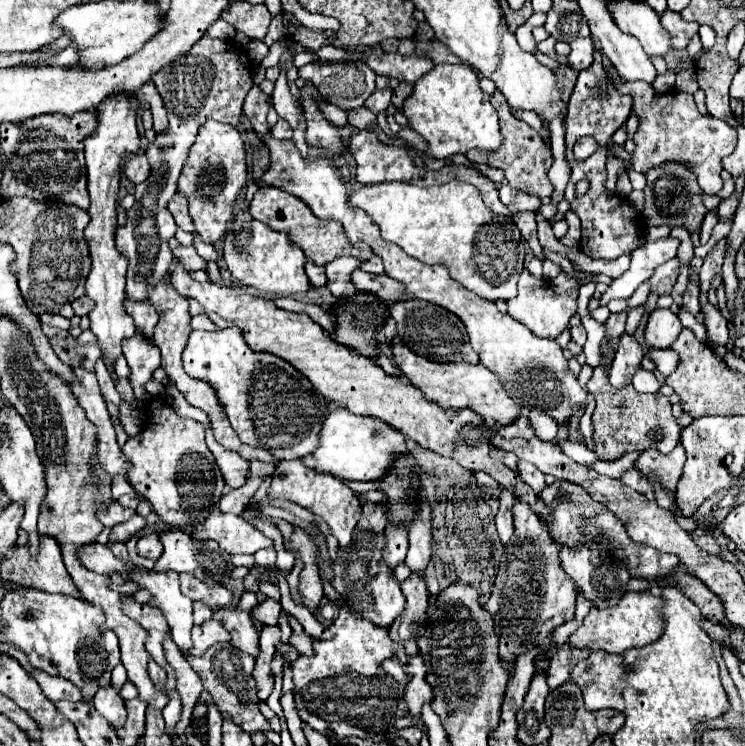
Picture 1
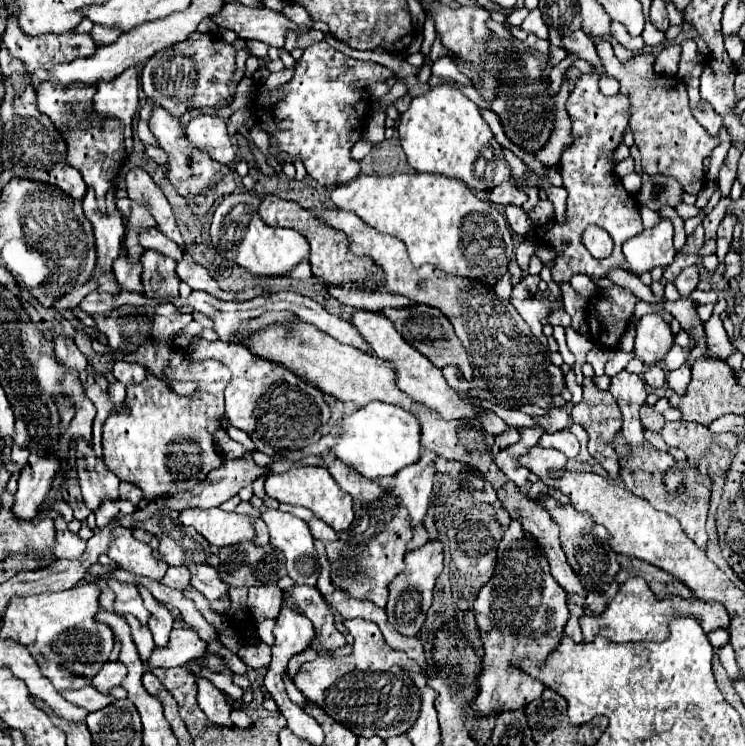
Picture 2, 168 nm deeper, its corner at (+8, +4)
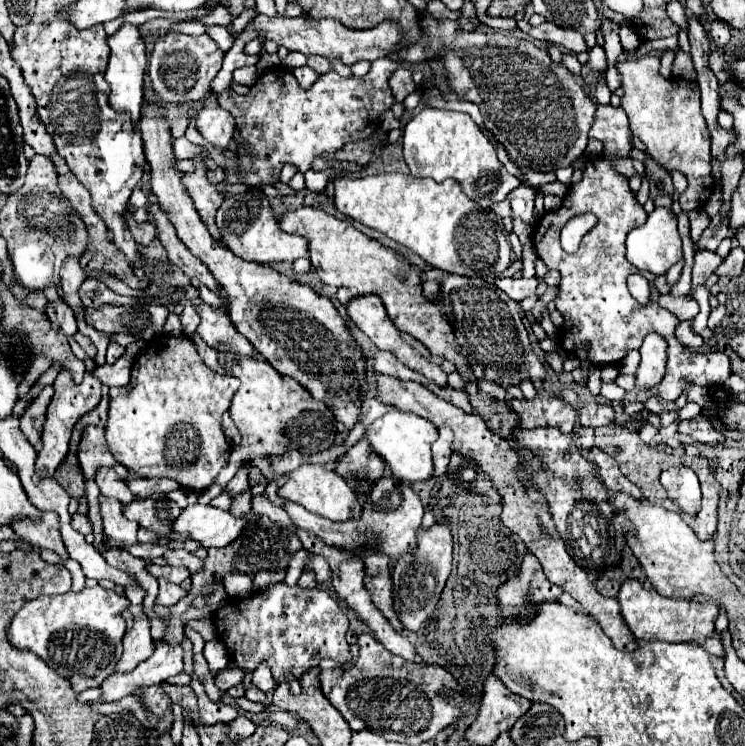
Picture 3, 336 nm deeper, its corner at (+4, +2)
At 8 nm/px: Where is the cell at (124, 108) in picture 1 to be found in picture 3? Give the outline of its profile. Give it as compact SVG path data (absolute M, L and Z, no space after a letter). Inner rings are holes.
M124 23L120 27L120 31L116 31L114 35L108 37L108 45L112 49L110 53L110 61L108 61L108 69L106 69L106 81L110 85L110 97L108 103L114 111L124 111L132 115L132 123L138 125L140 121L140 109L142 109L142 101L144 101L144 69L146 69L146 49L144 49L144 41L140 37L140 33L136 31L136 25Z

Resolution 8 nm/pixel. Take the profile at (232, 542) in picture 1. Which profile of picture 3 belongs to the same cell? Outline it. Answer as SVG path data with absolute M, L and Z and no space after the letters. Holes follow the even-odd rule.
M188 505L172 529L176 533L190 533L194 541L200 541L206 549L210 547L226 547L232 543L242 529L246 527L244 517L234 517L228 511L216 509L212 505Z

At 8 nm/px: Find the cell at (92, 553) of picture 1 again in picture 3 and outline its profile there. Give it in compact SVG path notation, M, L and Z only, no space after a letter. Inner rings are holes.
M52 511L44 513L44 521L16 521L14 533L38 549L50 549L60 559L68 559L68 551L60 537L58 515Z

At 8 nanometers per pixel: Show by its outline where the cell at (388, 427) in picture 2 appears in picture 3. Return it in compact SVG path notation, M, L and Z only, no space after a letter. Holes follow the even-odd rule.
M390 409L386 415L376 419L366 429L366 439L374 453L382 457L386 467L392 471L392 477L400 481L422 481L432 475L432 453L430 445L438 439L438 429L432 425L432 421L426 421L420 415L412 413L400 413L396 409Z

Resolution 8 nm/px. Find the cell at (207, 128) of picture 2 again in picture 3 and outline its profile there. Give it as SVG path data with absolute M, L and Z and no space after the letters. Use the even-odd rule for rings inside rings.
M204 107L196 117L198 133L216 149L228 149L234 135L234 117L222 107Z

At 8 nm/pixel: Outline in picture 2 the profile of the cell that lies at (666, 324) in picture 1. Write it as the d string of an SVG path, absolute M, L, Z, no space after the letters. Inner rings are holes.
M644 315L636 327L634 353L644 365L656 365L674 343L670 325L658 315Z

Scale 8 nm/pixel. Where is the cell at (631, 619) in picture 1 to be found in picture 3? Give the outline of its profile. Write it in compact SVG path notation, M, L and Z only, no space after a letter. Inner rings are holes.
M624 581L618 593L620 613L628 629L636 639L646 641L668 641L668 643L682 643L682 641L702 641L714 635L714 623L720 613L720 605L716 601L700 603L690 599L676 599L664 597L656 589L648 591L642 587L640 581Z

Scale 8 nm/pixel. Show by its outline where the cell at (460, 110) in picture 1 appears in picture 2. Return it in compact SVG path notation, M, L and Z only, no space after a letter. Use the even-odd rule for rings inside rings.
M446 83L432 87L422 97L412 99L410 109L400 115L398 135L408 163L416 173L442 173L456 177L476 191L490 191L492 187L510 179L510 165L502 155L500 143L494 139L490 127L482 119L478 105ZM478 161L486 165L482 167L484 171L476 169ZM490 167L492 175L486 171ZM484 175L488 175L488 179Z

